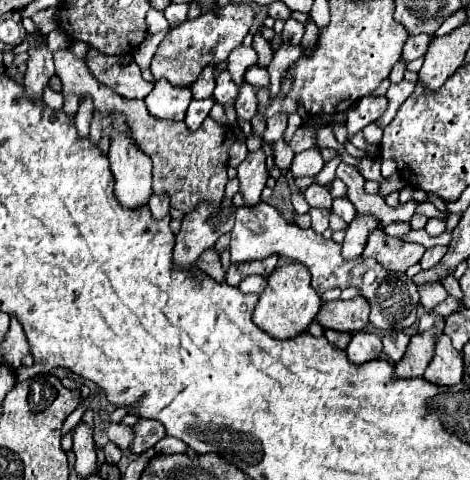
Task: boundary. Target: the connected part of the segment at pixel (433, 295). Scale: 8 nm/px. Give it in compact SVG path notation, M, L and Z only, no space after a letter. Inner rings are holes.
M435 284L435 286L423 286L423 290L419 288L419 294L421 294L421 304L427 308L427 310L433 310L435 306L437 306L437 302L441 304L443 300L447 300L449 298L449 292L443 288L443 286L439 286L439 284Z

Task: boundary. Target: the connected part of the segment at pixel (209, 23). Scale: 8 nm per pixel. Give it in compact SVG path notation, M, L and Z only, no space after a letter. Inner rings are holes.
M233 2L227 4L223 8L219 8L219 16L215 12L205 12L193 20L185 20L183 24L171 28L167 32L167 36L163 38L163 42L159 44L153 62L151 62L151 72L153 76L159 78L167 78L169 82L177 84L177 86L189 86L193 84L193 80L197 80L197 76L201 74L201 70L207 64L221 64L227 60L227 56L231 54L231 50L239 48L243 44L243 38L247 36L251 24L253 24L253 10L241 2Z

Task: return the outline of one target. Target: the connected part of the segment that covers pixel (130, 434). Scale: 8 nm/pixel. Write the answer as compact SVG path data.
M111 424L107 430L107 436L121 450L127 450L135 438L135 430L133 430L133 426L127 426L127 424Z

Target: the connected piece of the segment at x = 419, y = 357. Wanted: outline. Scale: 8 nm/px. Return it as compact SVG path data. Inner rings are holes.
M435 330L423 332L423 334L415 334L407 346L405 356L393 364L395 366L395 376L399 378L421 378L427 364L431 362L433 356L433 348L435 348L435 338L433 338Z

